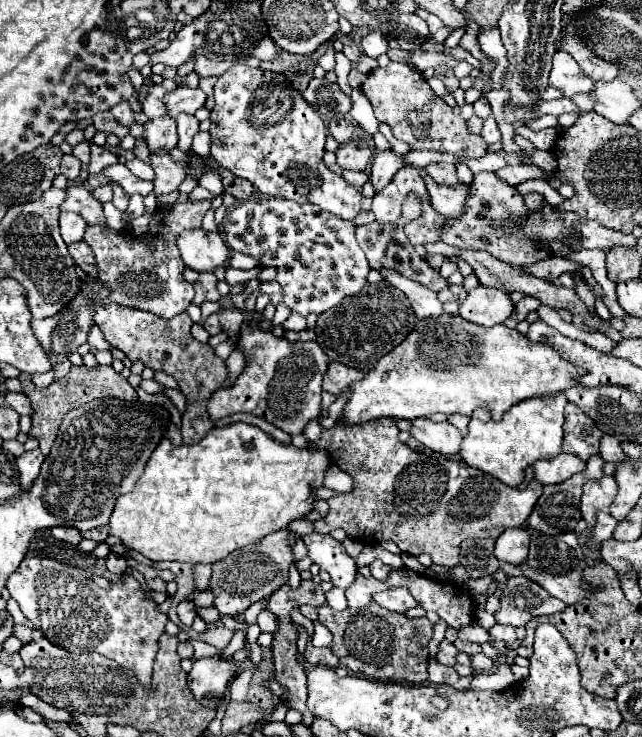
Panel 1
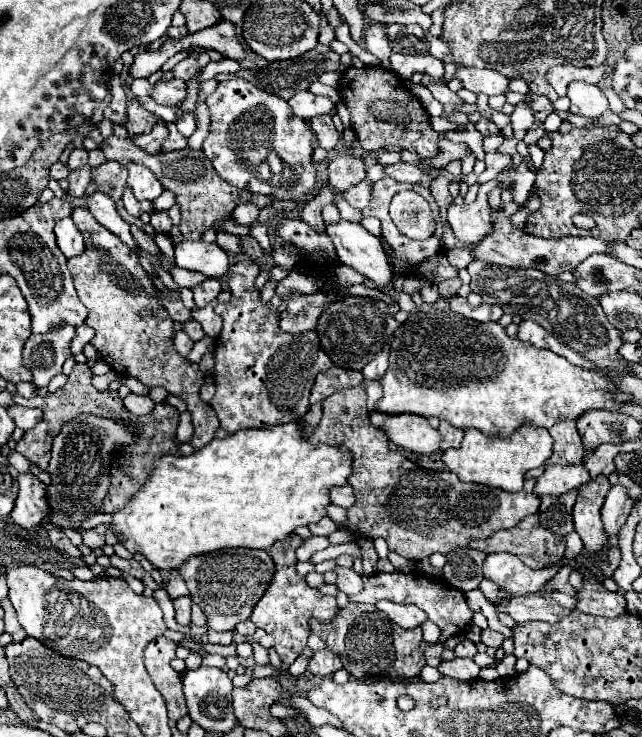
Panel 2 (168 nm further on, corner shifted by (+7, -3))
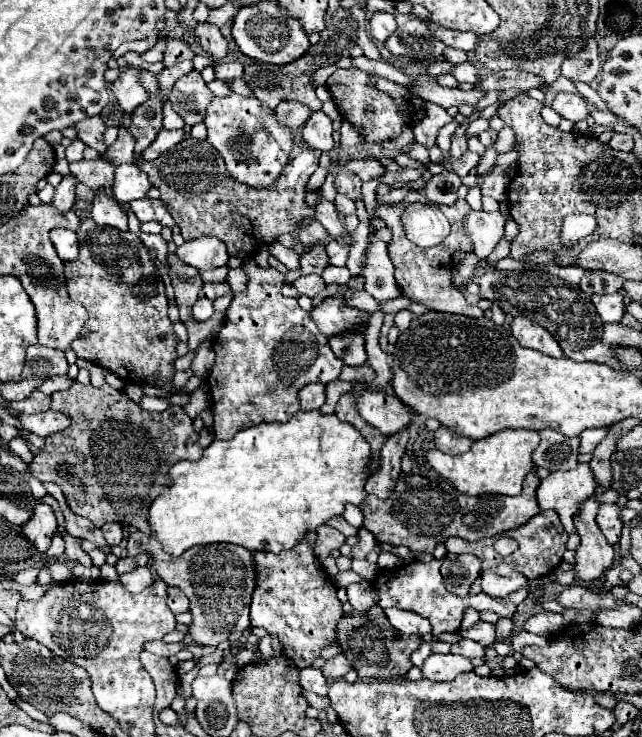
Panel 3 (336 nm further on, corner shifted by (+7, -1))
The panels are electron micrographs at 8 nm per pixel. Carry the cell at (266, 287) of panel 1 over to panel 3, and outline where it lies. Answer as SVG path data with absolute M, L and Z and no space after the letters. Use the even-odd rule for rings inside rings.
M312 274L312 276L300 276L300 278L294 282L294 288L296 288L300 294L304 294L304 296L314 298L318 292L322 292L322 290L326 288L326 282L324 282L320 276L316 276L316 274Z

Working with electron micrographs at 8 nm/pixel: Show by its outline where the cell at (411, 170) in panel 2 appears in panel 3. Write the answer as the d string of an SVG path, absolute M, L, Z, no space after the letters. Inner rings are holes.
M352 158L344 164L344 168L358 174L364 182L368 182L372 178L380 180L386 174L386 166L378 158Z

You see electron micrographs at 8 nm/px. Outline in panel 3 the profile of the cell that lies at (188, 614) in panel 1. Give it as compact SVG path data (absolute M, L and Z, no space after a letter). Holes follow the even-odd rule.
M170 588L168 590L168 606L174 614L188 612L188 598L180 592L180 588Z

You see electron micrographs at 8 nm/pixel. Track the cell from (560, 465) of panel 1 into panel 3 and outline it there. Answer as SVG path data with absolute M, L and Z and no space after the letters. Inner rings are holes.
M578 464L578 468L574 470L552 472L544 480L540 480L536 498L542 510L552 508L554 512L558 512L564 530L572 534L574 532L572 518L578 514L580 504L594 492L594 488L596 482L590 466Z

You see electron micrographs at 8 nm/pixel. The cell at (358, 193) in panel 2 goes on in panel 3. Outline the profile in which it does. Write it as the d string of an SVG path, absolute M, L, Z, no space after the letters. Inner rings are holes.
M336 194L336 200L334 200L334 204L336 204L336 208L338 208L338 212L340 212L342 216L348 216L348 214L356 212L356 206L354 206L354 202L352 202L350 198L344 198L342 194Z

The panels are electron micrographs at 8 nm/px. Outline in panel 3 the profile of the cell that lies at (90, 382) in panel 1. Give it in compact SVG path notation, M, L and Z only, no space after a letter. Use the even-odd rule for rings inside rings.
M74 380L68 390L54 392L50 398L50 408L68 414L70 426L60 434L44 438L44 446L28 464L30 472L40 482L56 482L72 512L88 518L94 526L120 522L150 532L146 512L160 494L160 486L168 482L168 468L174 462L198 460L202 456L192 420L180 406L170 406L164 412L146 412L122 390L114 390L108 384L94 388ZM60 464L70 464L68 474L82 478L84 490L76 490L58 474L56 468Z

